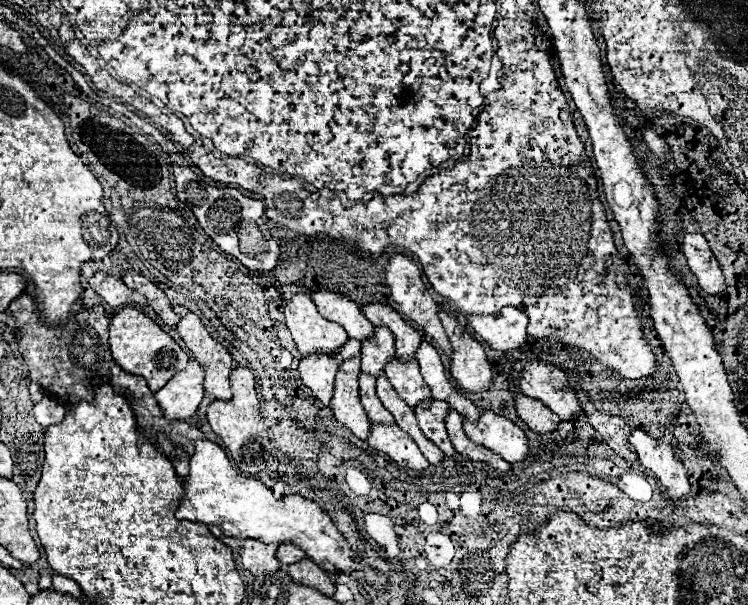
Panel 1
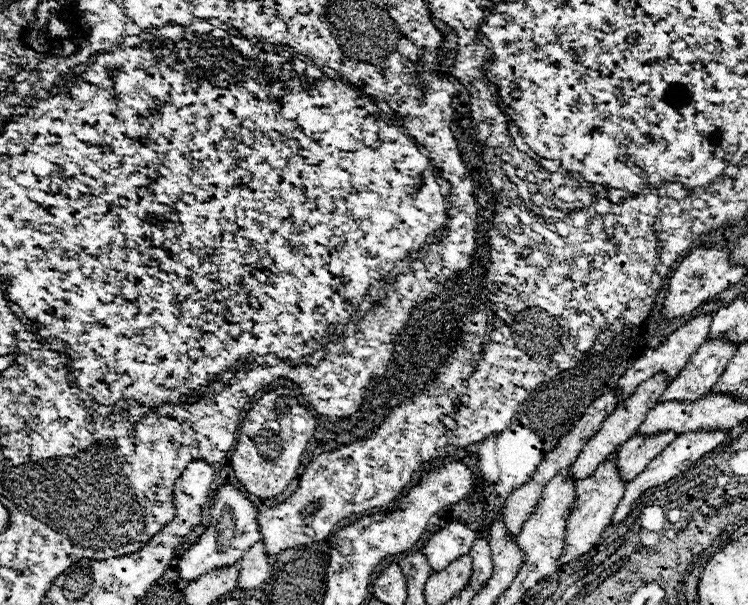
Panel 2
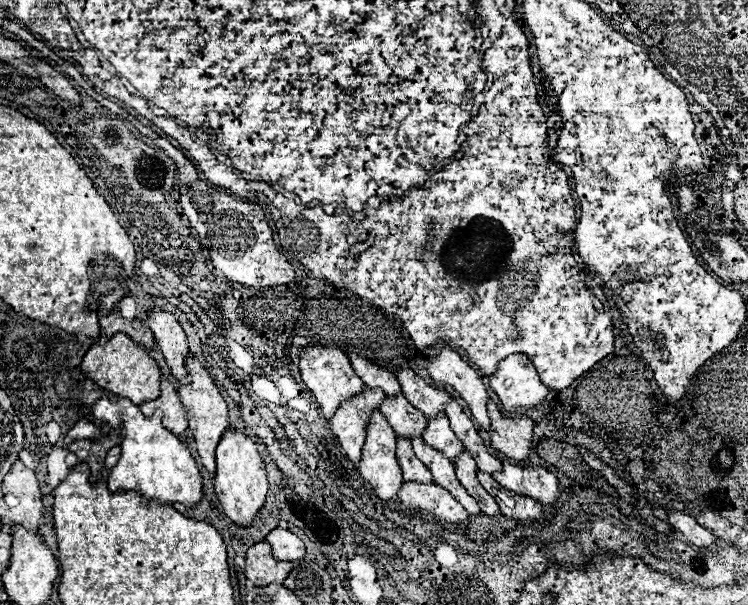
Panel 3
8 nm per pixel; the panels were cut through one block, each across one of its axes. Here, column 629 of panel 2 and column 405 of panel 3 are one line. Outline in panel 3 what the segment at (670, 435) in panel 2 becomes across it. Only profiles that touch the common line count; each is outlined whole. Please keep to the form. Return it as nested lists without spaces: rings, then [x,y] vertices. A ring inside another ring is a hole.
[[[398,436],[398,452],[396,452],[396,456],[398,456],[398,462],[400,462],[400,468],[402,468],[402,474],[404,474],[406,482],[432,484],[430,470],[414,456],[410,440],[400,440],[400,436]]]

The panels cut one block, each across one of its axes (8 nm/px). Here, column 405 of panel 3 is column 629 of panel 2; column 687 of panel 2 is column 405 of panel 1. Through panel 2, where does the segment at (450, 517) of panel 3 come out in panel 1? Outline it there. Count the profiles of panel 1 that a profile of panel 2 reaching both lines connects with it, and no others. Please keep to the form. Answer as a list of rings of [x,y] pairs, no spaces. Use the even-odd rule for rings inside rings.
[[[372,424],[370,440],[368,444],[384,454],[388,454],[400,468],[422,472],[430,466],[430,462],[422,456],[420,448],[402,432],[398,426],[384,426],[384,424]]]

